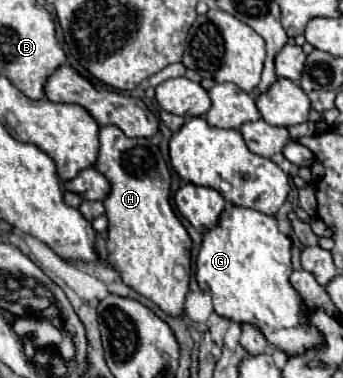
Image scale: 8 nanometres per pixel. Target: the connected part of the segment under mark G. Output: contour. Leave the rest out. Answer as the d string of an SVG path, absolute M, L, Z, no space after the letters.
M226 202L218 224L204 232L196 258L196 280L204 292L210 290L216 314L240 324L250 322L258 326L280 352L302 354L308 348L320 346L322 334L308 326L306 314L300 308L302 300L288 282L292 274L290 248L292 242L278 230L274 216Z

